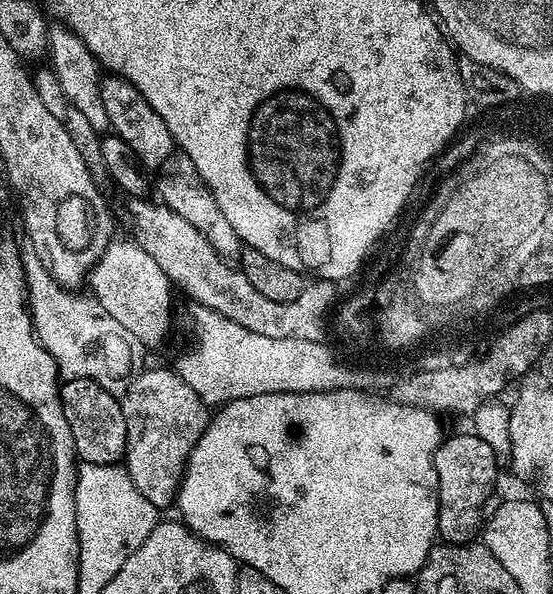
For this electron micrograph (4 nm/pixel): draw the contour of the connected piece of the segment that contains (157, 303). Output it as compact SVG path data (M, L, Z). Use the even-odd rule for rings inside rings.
M133 239L118 240L111 240L110 246L90 270L88 289L100 307L112 315L112 319L128 327L128 331L132 331L132 335L136 335L142 345L153 347L170 333L170 304L176 293L168 275L143 247L138 246Z

